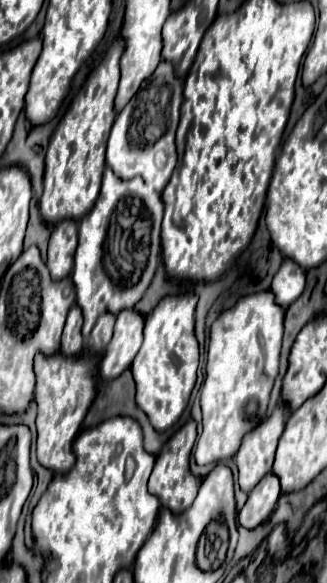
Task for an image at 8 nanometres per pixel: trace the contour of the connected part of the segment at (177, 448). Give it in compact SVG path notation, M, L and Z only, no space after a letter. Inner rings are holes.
M191 419L185 427L181 427L167 441L165 449L157 455L155 469L149 479L149 493L155 495L161 501L161 505L165 509L169 509L171 513L183 513L195 501L197 491L199 491L199 479L193 477L189 471L189 457L191 457L191 449L195 445L195 439L197 439L197 429L195 429L195 421Z

